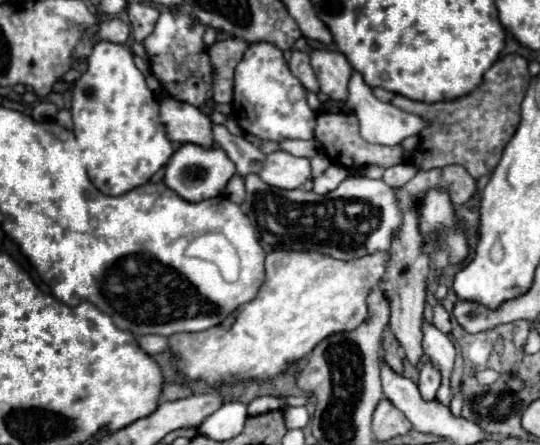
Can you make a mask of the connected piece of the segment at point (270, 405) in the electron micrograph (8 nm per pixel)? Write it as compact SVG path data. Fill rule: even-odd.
M258 396L258 398L254 398L248 404L248 414L250 416L258 416L258 414L264 414L264 412L270 412L270 410L280 410L282 406L288 406L282 398L276 398L276 396Z

